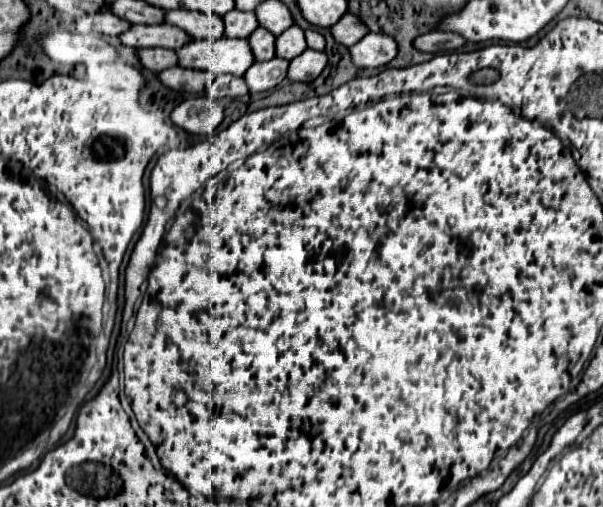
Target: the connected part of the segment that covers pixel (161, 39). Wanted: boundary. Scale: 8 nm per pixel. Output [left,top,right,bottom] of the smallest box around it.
[119,22,193,50]

